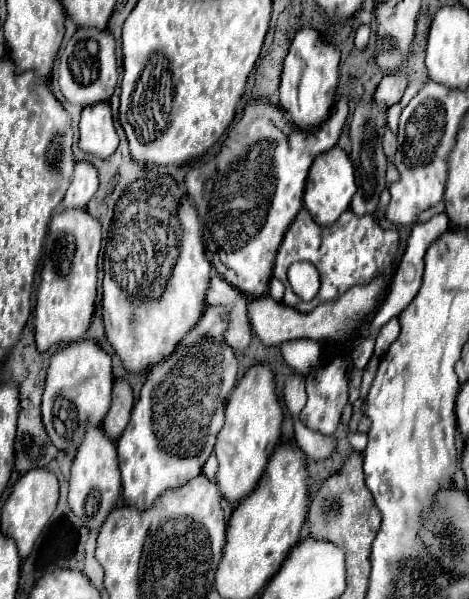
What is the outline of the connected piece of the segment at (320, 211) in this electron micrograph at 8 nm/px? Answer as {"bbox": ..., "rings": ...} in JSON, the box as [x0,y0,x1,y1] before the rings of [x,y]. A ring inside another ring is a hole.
{"bbox":[303,146,357,226],"rings":[[[333,146],[329,152],[323,152],[319,158],[315,158],[309,178],[307,178],[303,202],[317,224],[329,226],[351,206],[351,198],[355,192],[357,192],[355,168],[353,168],[347,152],[341,150],[339,146]]]}

